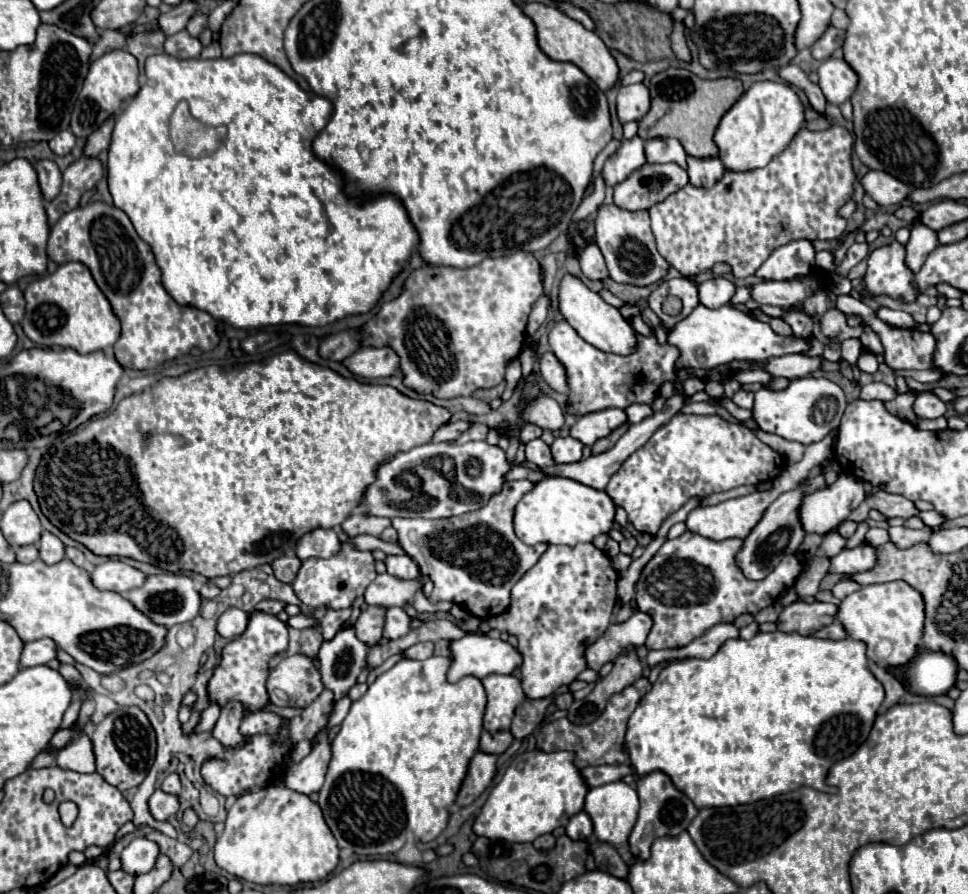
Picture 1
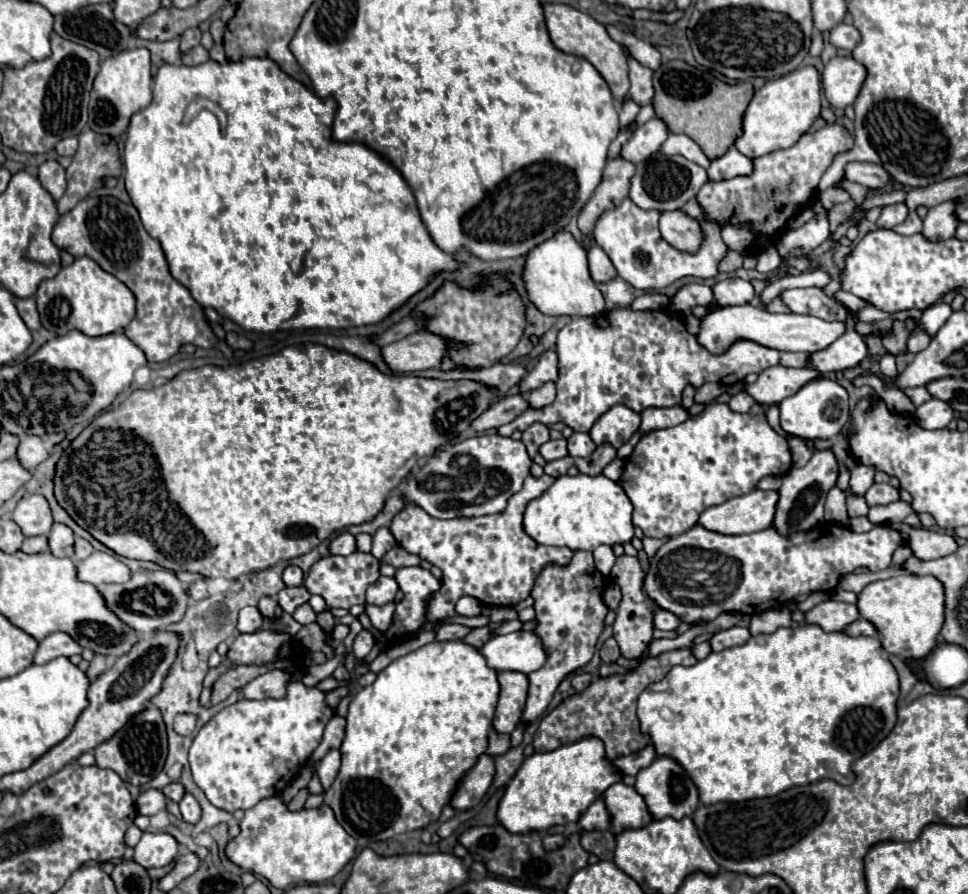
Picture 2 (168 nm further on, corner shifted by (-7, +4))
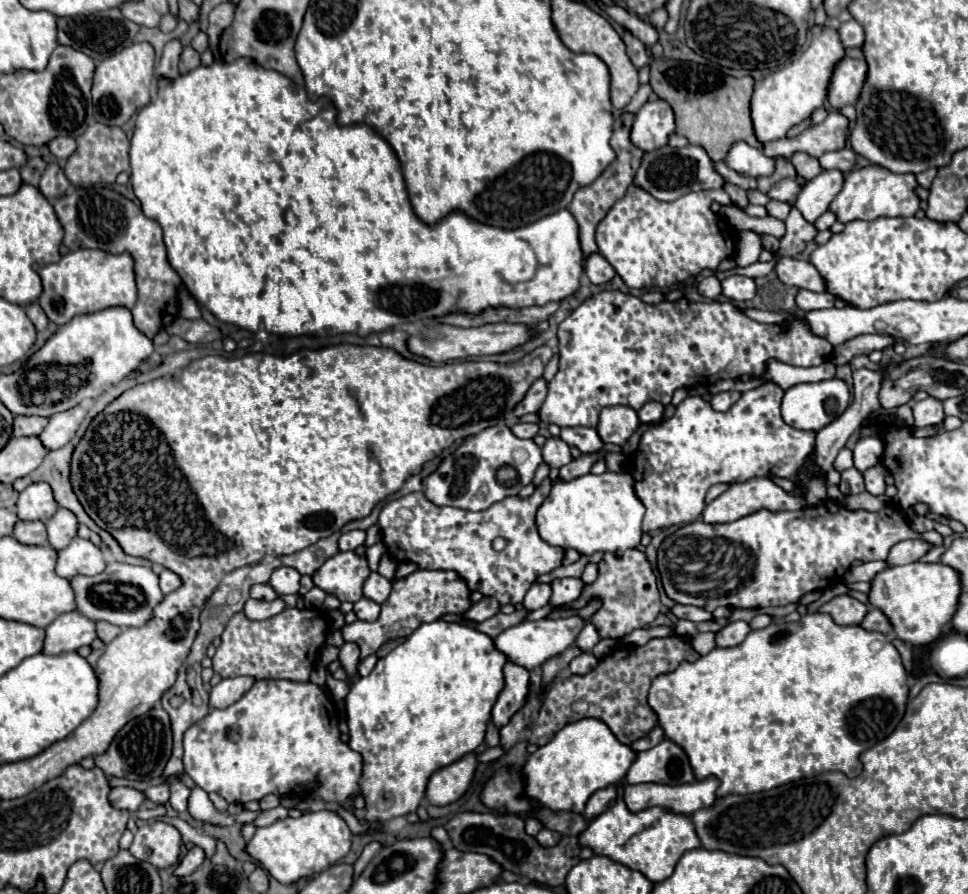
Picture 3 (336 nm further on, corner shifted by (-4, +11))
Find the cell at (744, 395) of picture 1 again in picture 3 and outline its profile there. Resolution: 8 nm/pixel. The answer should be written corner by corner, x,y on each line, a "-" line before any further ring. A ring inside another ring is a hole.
738,391
718,393
718,395
714,395
714,397
712,397
710,405
712,405
716,411
728,411
728,409
730,409
738,399
740,399
740,395
742,395
742,393
738,393

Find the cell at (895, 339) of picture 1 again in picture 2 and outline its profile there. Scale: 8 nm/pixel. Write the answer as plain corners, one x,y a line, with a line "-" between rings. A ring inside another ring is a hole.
895,322
895,332
893,332
893,336
889,336
889,338
885,338
883,340
883,346
885,346
885,350
887,352
891,352
891,354
903,354
903,352
907,352
907,340
909,340
909,332
903,328
903,324
901,322

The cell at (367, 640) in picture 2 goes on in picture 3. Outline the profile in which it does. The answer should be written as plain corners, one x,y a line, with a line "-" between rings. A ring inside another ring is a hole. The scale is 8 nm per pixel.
346,641
340,649
340,657
342,667
346,669
348,675
356,675
356,667
358,667
358,659
360,659
360,647
352,641

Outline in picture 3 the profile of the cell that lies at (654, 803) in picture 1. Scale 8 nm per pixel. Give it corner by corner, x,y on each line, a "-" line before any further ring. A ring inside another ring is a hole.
664,739
660,745
638,753
632,767
626,773
626,783
662,783
662,785
686,785
694,783
694,771
686,753

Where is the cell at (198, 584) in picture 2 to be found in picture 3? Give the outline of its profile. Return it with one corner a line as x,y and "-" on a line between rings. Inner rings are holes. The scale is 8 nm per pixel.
164,569
164,571
160,573
160,589
164,589
166,595
172,593
172,591
176,591
176,589
180,589
180,587
182,587
182,579
180,579
174,571

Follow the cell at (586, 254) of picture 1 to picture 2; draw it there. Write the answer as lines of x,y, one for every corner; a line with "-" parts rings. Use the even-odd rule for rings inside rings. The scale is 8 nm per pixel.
599,246
589,248
589,272
591,272
591,278
595,280
595,284
609,282
617,276
615,266
611,264
609,256

